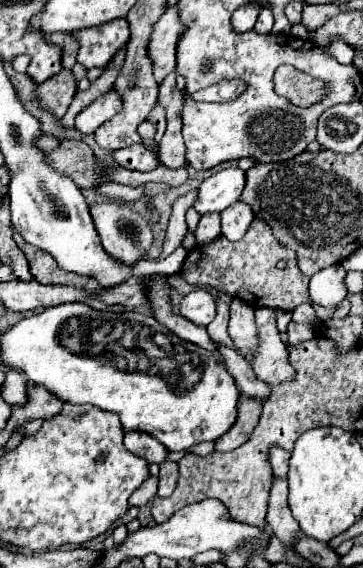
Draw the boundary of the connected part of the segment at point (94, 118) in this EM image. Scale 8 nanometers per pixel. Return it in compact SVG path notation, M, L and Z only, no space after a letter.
M110 88L106 94L96 98L90 106L86 106L76 116L76 128L84 134L92 134L100 124L110 120L114 114L118 114L122 110L122 106L124 106L124 102L122 102L120 94L114 88Z

